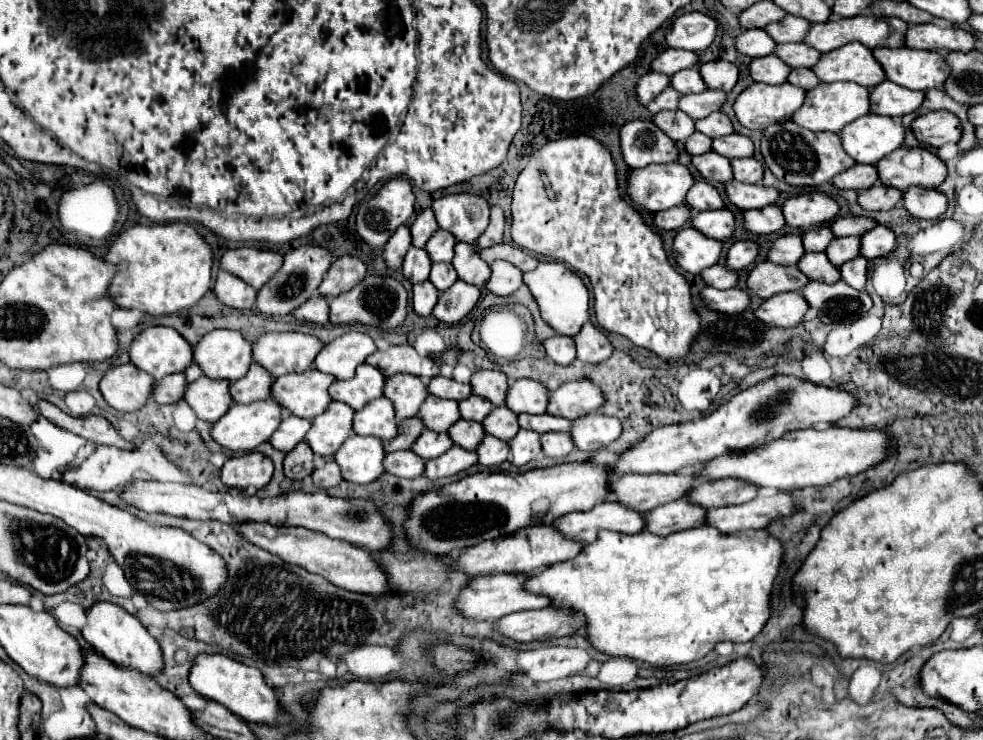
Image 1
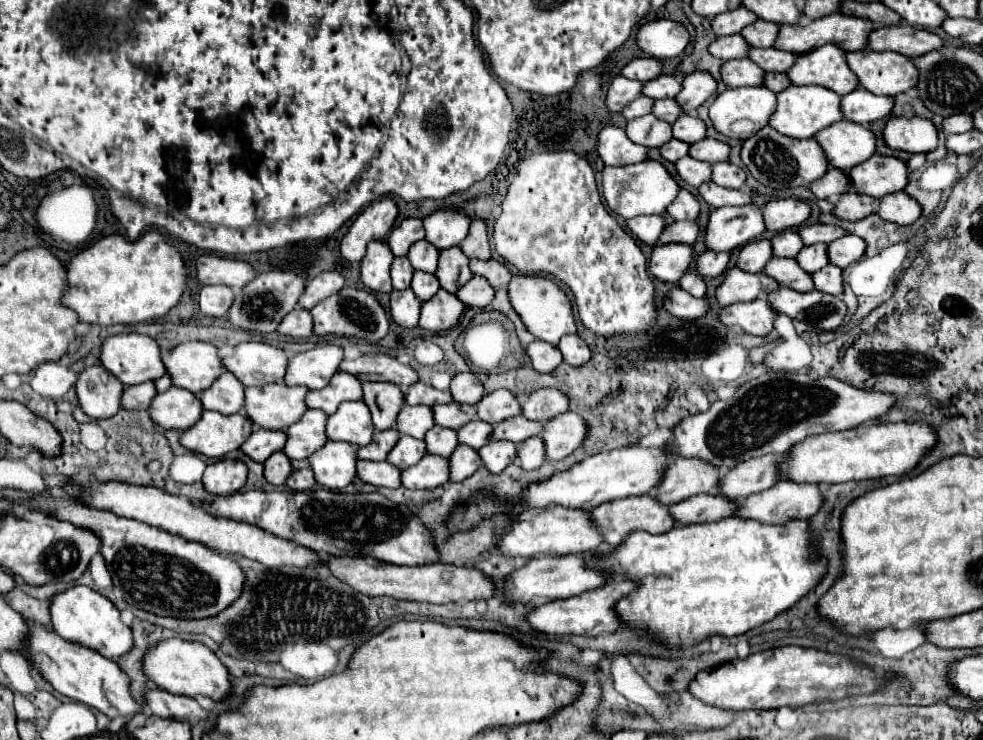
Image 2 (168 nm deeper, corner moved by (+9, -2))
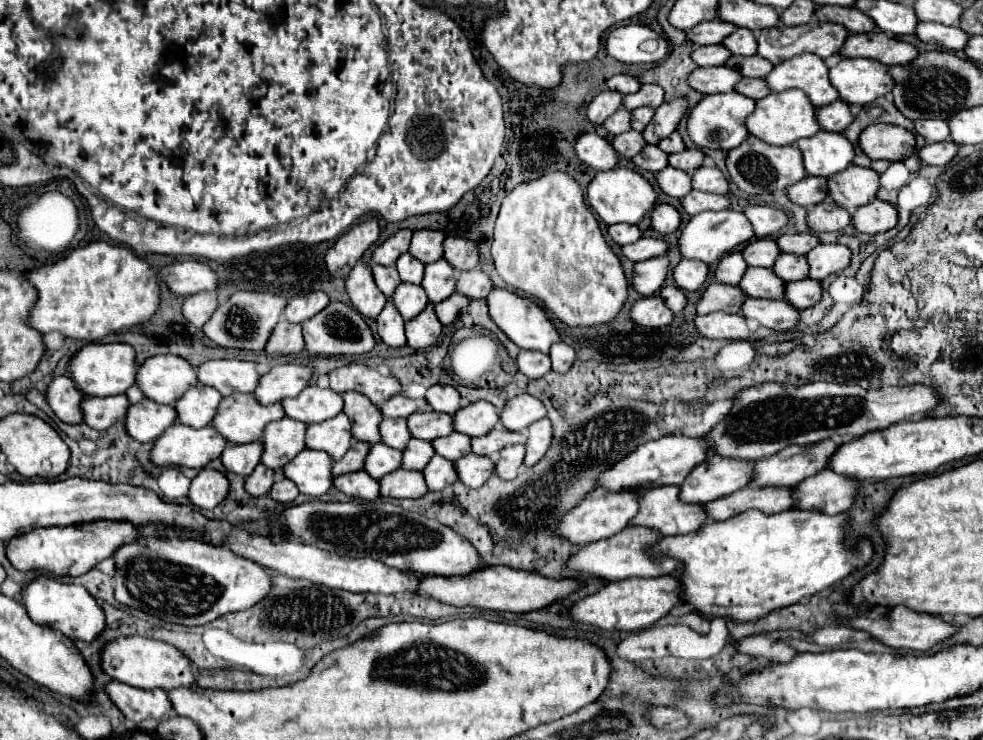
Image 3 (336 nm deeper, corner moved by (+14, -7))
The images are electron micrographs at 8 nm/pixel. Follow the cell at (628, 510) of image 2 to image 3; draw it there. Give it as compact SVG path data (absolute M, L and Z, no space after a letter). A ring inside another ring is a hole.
M680 486L652 488L640 496L640 512L630 524L660 530L664 536L696 532L710 522L702 504L688 504L678 498Z

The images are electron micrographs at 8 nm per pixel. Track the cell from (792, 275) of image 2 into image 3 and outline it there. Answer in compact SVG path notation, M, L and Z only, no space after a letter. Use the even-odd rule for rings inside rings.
M748 268L746 276L742 276L742 284L738 286L746 292L748 298L782 298L784 282L770 268Z

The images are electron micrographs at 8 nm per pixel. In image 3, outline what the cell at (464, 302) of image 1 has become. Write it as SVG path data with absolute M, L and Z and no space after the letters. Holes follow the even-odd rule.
M428 304L428 308L422 314L406 322L406 344L414 350L428 348L438 340L440 332L442 332L442 324L434 314L434 304Z

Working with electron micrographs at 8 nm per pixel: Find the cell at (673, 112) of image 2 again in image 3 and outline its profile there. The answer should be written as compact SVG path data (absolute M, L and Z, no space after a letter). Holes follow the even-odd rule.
M638 108L638 110L632 110L632 130L642 132L642 130L646 128L646 124L650 122L652 116L654 116L654 110L652 110L652 108Z

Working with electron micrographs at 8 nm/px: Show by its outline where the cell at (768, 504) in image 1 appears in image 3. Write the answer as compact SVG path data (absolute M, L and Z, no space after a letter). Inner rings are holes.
M822 470L794 488L794 496L798 496L796 508L840 514L850 510L858 496L858 490L860 482L850 480L848 476L838 476L830 470Z

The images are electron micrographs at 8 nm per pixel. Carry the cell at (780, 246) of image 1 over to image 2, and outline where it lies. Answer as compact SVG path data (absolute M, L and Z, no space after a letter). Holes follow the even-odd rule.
M769 239L751 241L741 249L737 267L743 271L749 271L749 273L759 273L759 271L763 271L763 267L767 265L767 261L771 257L773 257L773 251L771 251Z

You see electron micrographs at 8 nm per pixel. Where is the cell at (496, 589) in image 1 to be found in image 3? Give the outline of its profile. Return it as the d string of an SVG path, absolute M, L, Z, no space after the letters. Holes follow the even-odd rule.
M628 526L622 532L606 538L606 540L598 540L590 546L582 546L570 558L570 566L574 570L586 572L588 576L604 578L608 582L616 582L616 580L624 580L624 578L632 578L632 576L654 578L654 576L674 574L674 568L678 568L678 560L650 560L650 556L646 556L646 548L650 548L650 544L654 544L654 540L660 540L660 538L662 538L662 534L654 532L654 528Z

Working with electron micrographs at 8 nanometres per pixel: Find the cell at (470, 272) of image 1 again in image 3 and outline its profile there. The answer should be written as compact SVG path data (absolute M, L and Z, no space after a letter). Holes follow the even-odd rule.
M444 258L426 266L422 288L424 288L424 292L426 292L426 296L432 304L438 304L438 302L446 300L456 290L452 266Z

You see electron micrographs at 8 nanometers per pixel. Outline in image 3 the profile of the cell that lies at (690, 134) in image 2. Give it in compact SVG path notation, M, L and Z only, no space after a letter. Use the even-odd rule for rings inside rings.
M674 132L674 134L668 136L666 140L662 140L662 142L658 144L658 148L662 148L662 150L668 152L668 154L674 154L674 152L682 152L682 150L684 150L684 142L682 142L680 134Z

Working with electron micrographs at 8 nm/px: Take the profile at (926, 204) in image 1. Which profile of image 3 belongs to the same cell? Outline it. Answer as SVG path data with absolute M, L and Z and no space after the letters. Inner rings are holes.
M874 198L870 204L858 208L852 214L852 226L856 228L856 232L864 232L870 236L894 228L896 222L898 222L898 210L892 204L878 198Z

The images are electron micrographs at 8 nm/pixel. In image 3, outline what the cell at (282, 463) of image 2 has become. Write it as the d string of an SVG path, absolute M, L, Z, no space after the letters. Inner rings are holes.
M258 464L258 466L254 468L254 472L246 478L244 490L246 490L250 496L258 498L258 496L266 496L266 494L270 492L272 484L274 484L274 472L272 472L270 468Z

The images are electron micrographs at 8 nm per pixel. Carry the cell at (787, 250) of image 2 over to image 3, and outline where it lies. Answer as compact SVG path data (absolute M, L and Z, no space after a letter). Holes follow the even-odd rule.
M770 238L754 240L742 250L742 256L748 266L764 266L764 268L772 268L778 254L780 254L780 250L778 250L776 242Z

